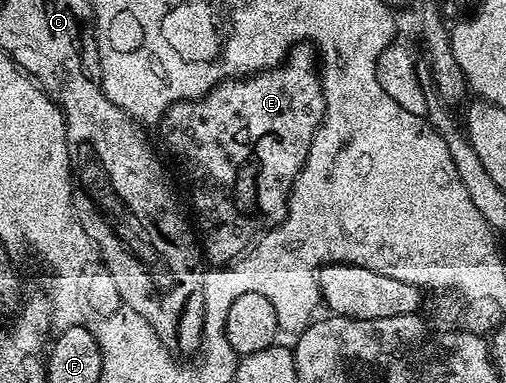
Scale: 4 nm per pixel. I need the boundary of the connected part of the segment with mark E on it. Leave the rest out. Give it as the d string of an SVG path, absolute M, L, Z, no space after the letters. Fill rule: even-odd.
M297 43L273 69L222 81L204 96L194 101L179 101L164 112L158 132L164 136L169 151L176 156L192 188L190 209L198 226L198 240L205 258L213 266L227 266L257 238L284 222L292 184L304 169L306 157L310 155L310 143L314 143L314 135L323 118L324 88L320 86L318 53L308 43Z

